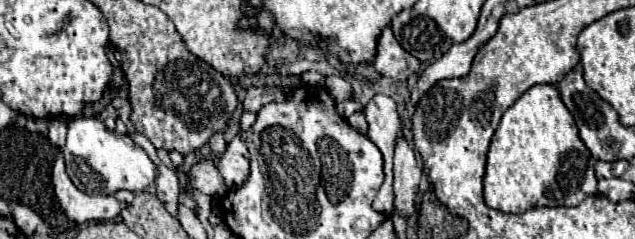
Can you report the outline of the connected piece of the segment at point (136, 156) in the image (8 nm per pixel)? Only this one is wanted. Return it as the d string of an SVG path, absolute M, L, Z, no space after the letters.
M77 117L69 121L67 143L63 149L67 175L73 185L87 195L113 195L119 189L141 193L157 177L157 169L147 153L127 135L109 131L95 117Z

